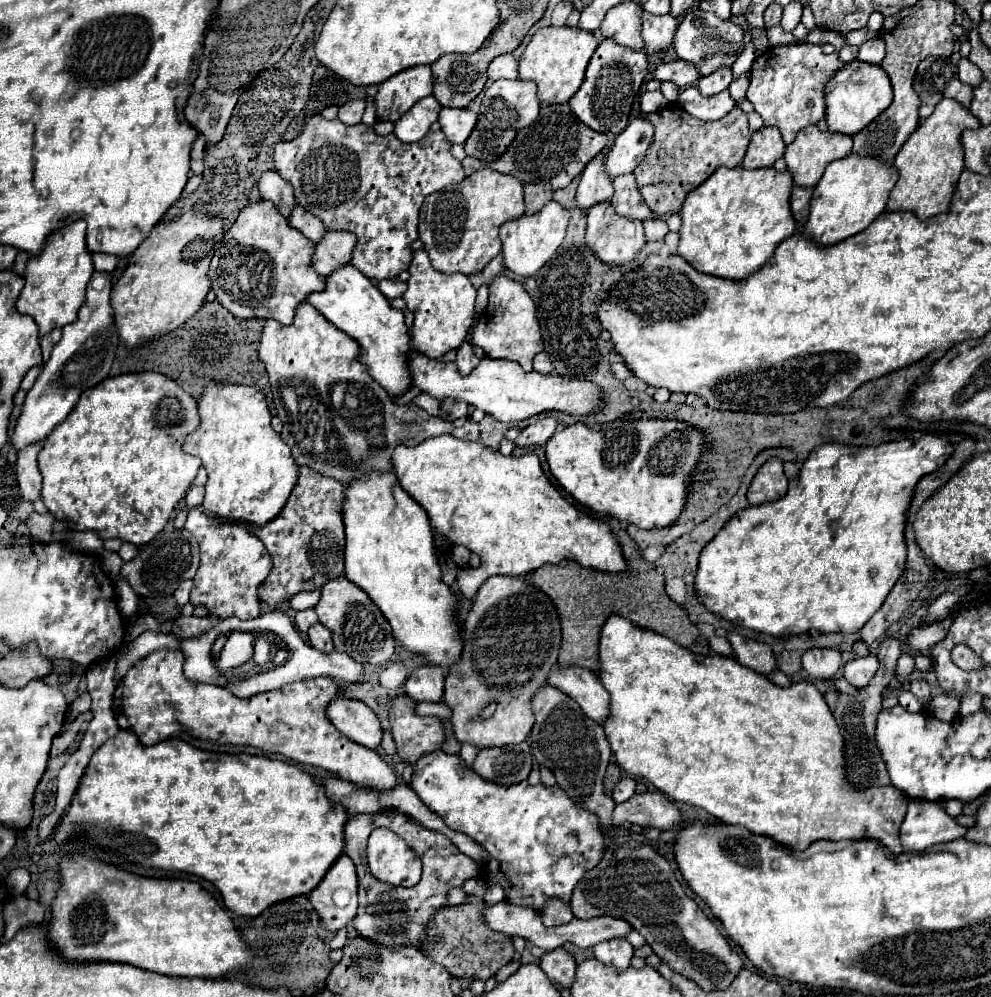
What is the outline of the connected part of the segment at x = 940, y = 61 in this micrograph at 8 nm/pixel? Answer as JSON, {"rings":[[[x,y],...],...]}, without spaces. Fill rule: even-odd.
{"rings":[[[926,57],[914,75],[914,91],[920,97],[920,119],[926,119],[944,97],[956,99],[968,109],[972,89],[958,79],[958,67],[948,57]]]}

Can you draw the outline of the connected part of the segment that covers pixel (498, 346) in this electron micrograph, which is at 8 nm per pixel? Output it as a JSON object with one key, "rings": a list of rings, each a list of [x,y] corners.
{"rings":[[[504,275],[494,277],[492,283],[488,285],[488,291],[490,291],[490,301],[472,331],[472,343],[482,347],[486,351],[486,357],[512,359],[520,363],[522,369],[532,371],[532,359],[536,353],[544,349],[544,345],[536,317],[536,307],[530,295],[524,291],[520,283]]]}

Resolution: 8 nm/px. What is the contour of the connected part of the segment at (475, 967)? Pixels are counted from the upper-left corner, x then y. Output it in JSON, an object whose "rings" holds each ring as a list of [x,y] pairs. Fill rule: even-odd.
{"rings":[[[468,895],[462,905],[442,907],[442,909],[434,911],[432,919],[424,927],[424,933],[430,937],[422,943],[420,949],[434,963],[440,963],[456,977],[484,979],[486,981],[500,967],[504,967],[506,963],[512,961],[514,945],[512,945],[512,939],[508,935],[488,929],[482,923],[480,913],[482,913],[482,897],[476,897],[476,895]]]}

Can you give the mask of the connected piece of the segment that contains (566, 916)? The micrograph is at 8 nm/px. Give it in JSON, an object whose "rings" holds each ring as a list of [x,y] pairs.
{"rings":[[[548,899],[546,905],[540,909],[540,917],[542,917],[542,923],[546,927],[556,927],[556,925],[562,925],[562,923],[568,923],[572,913],[570,913],[570,907],[566,901],[560,901],[560,899]]]}

